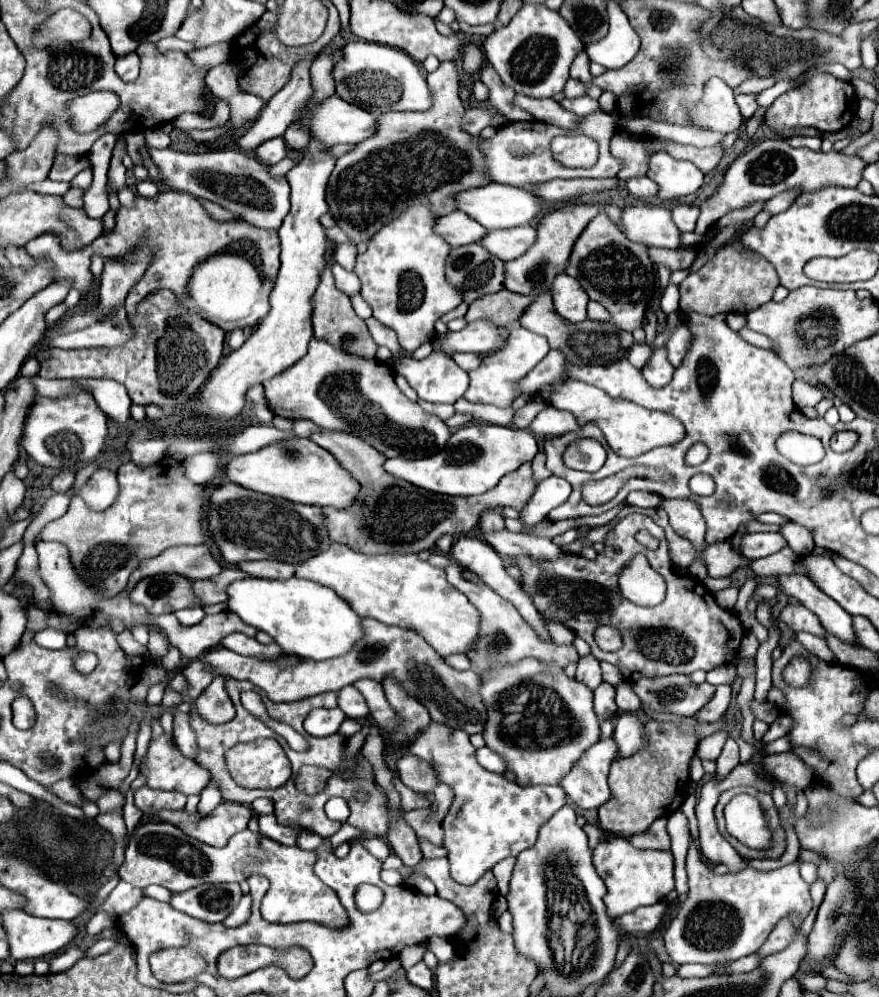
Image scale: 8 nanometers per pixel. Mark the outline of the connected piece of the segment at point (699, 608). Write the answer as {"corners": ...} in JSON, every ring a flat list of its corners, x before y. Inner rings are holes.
{"corners":[[628,514,610,530,608,546,596,560,588,560,576,554,564,554,558,560,536,560,530,556,516,556,516,566,520,568,520,584,522,590,532,598,536,610,548,618,564,624,572,632,576,632,582,640,586,640,592,648,592,654,598,660,606,660,614,664,626,682,638,672,638,676,654,678,668,674,692,674,694,670,712,670,724,664,724,656,728,650,738,650,742,640,742,624,734,612,722,610,714,596,704,590,702,582,688,574,680,574,670,570,668,562,668,544,664,530,648,516],[646,528,652,536,660,540,660,548,656,552,644,548,636,542,634,534],[612,546,620,546,620,552,614,552],[636,554,646,554,650,566,664,576,668,584,668,592,662,604,654,608,640,608,626,598,622,598,618,590,618,572,622,566],[610,624,616,626,624,636,624,646,618,652,600,652,596,646,592,632,596,626]]}

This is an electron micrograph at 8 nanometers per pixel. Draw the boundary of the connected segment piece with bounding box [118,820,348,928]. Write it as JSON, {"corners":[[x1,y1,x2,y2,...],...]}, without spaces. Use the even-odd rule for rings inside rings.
{"corners":[[154,820,138,826,130,836,126,846,126,860,118,868,118,876,120,880,136,888,160,884,170,892,184,892,204,882,242,882,248,878,248,874,258,872,270,880,270,888,260,905,261,916,270,924,320,922,332,928,346,926,348,916,344,914,344,906,340,906,336,892,324,886,312,874,314,860,314,852,272,842,270,838,264,838,262,834,254,834,250,830,234,834,234,838,230,838,224,848,214,848,196,842,170,822]]}

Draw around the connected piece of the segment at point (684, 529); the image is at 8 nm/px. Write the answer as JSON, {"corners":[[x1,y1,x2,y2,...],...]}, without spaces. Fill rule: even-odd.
{"corners":[[664,500,662,508,670,518,670,526,676,528,680,536,692,540,698,550,706,546,704,542,706,524,700,514,700,508,692,500]]}

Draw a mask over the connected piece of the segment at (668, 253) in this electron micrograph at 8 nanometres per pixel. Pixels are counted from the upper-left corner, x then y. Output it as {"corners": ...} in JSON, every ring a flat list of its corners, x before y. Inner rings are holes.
{"corners":[[682,246,674,248,674,250,670,250,670,248,652,248,652,250,648,250,648,256,656,266,664,264,670,270,686,270,686,268,690,268,696,254,698,254,698,250,682,248]]}

